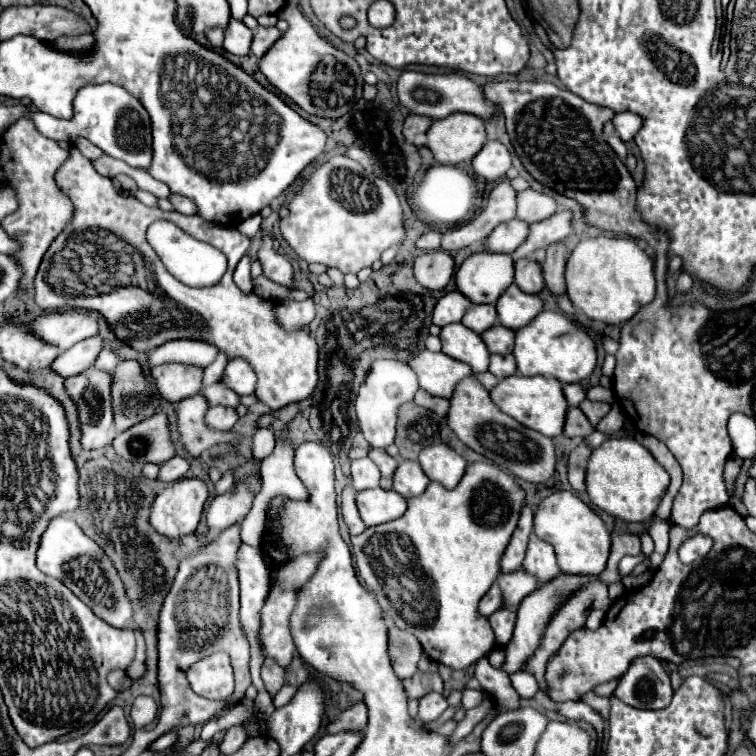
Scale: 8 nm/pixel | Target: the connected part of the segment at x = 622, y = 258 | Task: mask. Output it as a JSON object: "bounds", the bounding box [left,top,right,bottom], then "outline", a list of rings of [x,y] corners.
{"bounds":[566,238,656,324],"outline":[[[586,238],[578,242],[566,264],[566,292],[574,308],[582,310],[590,320],[604,324],[624,324],[628,322],[642,306],[650,304],[656,296],[654,282],[654,260],[632,240],[632,238]]]}

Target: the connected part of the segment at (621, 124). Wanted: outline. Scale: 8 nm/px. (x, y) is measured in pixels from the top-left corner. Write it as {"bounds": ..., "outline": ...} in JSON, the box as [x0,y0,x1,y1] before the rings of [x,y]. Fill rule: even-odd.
{"bounds":[612,112,642,142],"outline":[[[634,112],[616,114],[612,122],[614,122],[614,126],[616,126],[618,136],[620,136],[624,142],[632,140],[634,134],[636,134],[636,130],[642,128],[642,116],[638,116],[638,114],[634,114]]]}

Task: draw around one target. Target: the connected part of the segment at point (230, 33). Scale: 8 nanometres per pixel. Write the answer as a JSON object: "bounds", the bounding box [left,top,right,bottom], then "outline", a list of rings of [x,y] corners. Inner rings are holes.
{"bounds":[224,20,252,56],"outline":[[[230,20],[224,32],[224,50],[236,56],[246,56],[252,44],[252,30],[246,28],[240,20]]]}

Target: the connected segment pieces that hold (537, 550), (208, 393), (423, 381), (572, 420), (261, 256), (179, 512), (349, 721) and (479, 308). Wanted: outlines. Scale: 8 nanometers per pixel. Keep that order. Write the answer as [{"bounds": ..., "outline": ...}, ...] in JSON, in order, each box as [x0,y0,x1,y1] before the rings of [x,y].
[{"bounds":[524,532,560,586],"outline":[[[534,532],[530,536],[530,544],[528,544],[528,550],[526,550],[524,568],[538,578],[538,586],[546,584],[548,580],[558,576],[558,572],[560,572],[560,568],[556,564],[554,548],[548,542],[540,540]]]},{"bounds":[204,380,240,406],"outline":[[[222,380],[210,384],[204,388],[204,396],[208,398],[208,402],[214,406],[214,404],[222,404],[222,406],[238,406],[240,404],[240,396],[230,390]]]},{"bounds":[408,350,474,398],"outline":[[[424,350],[416,354],[408,364],[418,374],[420,388],[440,398],[452,398],[456,384],[474,374],[468,364],[454,360],[444,352],[434,354]]]},{"bounds":[564,408,594,438],"outline":[[[570,408],[568,416],[566,416],[566,426],[564,426],[564,434],[568,438],[586,438],[594,432],[592,424],[588,424],[588,418],[582,414],[580,408]]]},{"bounds":[256,230,294,290],"outline":[[[262,230],[262,246],[256,254],[256,260],[262,264],[262,272],[272,282],[294,290],[294,270],[292,264],[274,250],[274,236],[266,230]]]},{"bounds":[150,478,210,538],"outline":[[[182,478],[170,482],[154,500],[150,522],[160,534],[178,538],[194,532],[210,492],[208,486],[198,478]]]},{"bounds":[328,702,366,734],"outline":[[[360,702],[354,708],[342,712],[338,716],[338,720],[330,722],[328,732],[332,734],[332,732],[338,732],[338,730],[350,730],[350,728],[358,730],[358,728],[364,728],[364,726],[366,726],[366,706],[364,706],[364,702]]]},{"bounds":[462,304,496,334],"outline":[[[472,304],[466,316],[462,318],[462,322],[476,334],[482,334],[484,330],[496,324],[496,306],[494,304]]]}]

